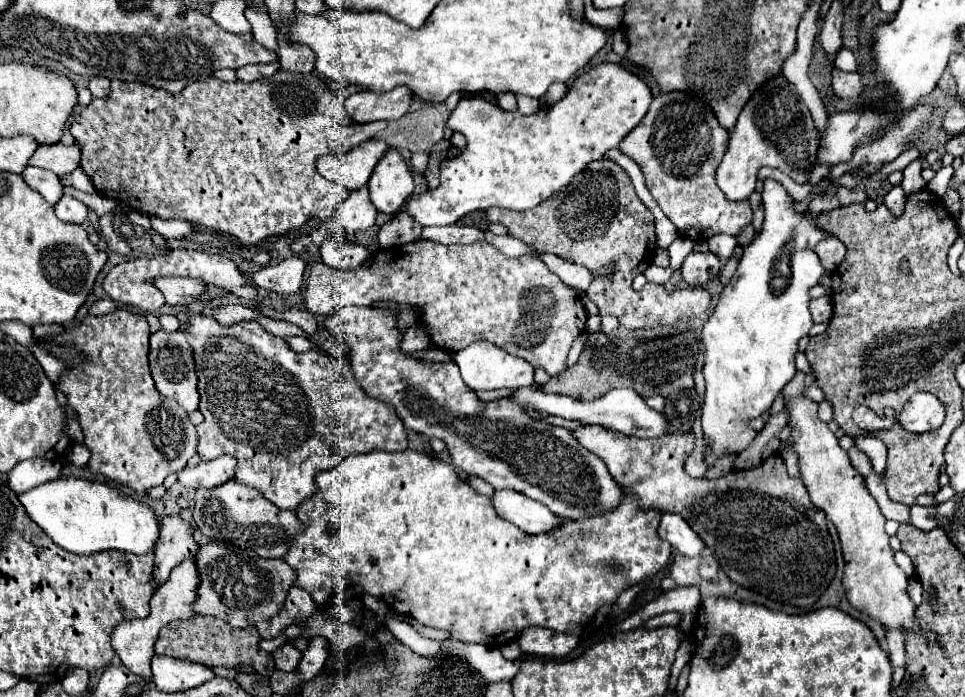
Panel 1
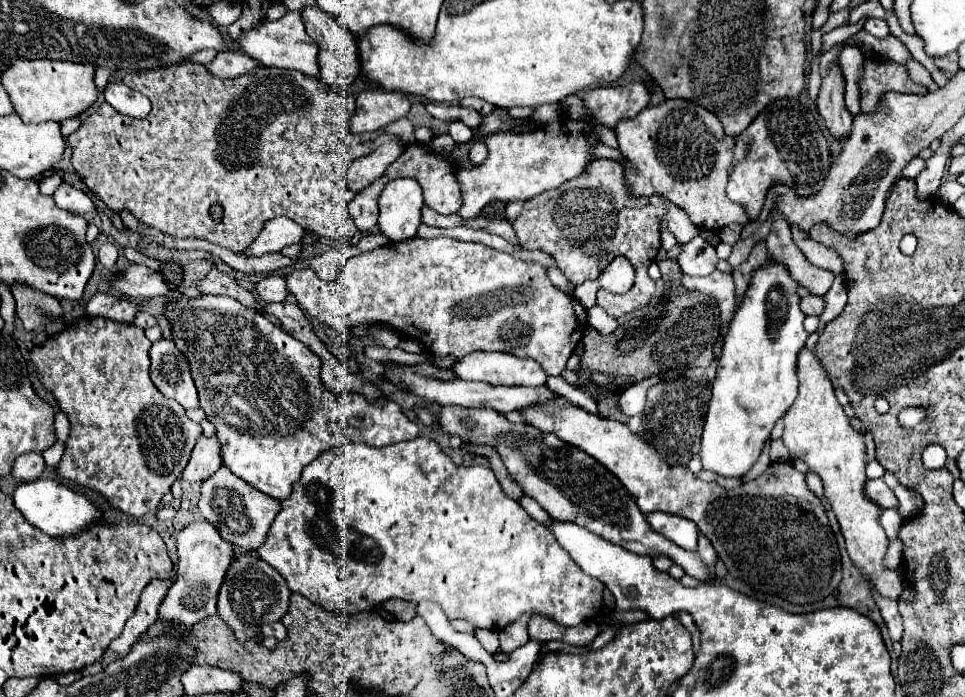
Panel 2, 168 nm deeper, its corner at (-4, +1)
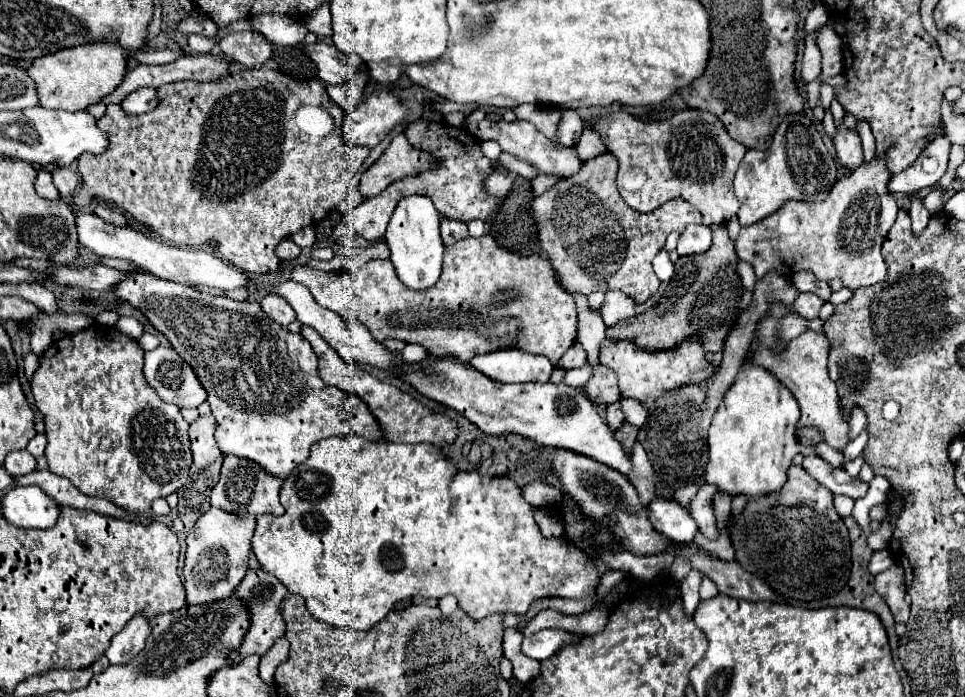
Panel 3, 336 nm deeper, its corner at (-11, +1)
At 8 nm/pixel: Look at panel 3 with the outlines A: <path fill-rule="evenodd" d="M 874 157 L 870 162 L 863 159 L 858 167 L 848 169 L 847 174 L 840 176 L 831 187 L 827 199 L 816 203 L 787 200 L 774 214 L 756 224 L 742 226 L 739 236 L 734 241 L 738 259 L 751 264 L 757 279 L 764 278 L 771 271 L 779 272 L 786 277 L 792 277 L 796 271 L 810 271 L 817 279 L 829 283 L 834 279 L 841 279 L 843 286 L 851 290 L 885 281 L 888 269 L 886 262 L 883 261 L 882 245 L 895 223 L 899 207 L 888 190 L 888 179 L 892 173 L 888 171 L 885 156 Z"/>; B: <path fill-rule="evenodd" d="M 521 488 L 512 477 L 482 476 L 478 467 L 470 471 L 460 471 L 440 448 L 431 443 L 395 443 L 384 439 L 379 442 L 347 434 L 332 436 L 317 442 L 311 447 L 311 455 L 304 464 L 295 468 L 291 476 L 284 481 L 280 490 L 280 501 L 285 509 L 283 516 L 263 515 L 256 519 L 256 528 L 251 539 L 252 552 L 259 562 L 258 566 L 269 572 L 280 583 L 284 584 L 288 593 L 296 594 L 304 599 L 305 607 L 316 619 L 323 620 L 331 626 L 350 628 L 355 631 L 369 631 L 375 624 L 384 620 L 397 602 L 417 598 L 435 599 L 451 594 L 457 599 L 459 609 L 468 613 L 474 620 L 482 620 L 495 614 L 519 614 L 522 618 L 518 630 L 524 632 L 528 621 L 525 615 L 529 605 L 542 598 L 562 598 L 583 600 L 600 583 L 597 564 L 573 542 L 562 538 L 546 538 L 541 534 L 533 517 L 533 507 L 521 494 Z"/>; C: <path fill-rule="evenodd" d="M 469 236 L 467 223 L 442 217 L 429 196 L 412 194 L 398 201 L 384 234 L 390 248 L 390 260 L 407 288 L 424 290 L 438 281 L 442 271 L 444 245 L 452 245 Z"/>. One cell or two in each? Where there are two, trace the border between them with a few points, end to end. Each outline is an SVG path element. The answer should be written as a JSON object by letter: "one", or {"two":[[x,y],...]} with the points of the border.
{"A":"one","B":"one","C":{"two":[[442,217],[439,220],[439,235],[444,244]]}}

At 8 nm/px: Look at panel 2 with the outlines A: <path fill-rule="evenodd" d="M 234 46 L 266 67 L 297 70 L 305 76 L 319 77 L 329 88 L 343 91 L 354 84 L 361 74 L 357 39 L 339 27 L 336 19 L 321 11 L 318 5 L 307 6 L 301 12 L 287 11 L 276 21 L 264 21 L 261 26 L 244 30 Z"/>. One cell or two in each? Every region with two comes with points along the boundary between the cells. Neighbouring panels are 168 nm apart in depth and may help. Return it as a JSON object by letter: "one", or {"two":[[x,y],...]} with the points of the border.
{"A":{"two":[[301,12],[300,15],[305,32],[318,46],[319,76]]}}

